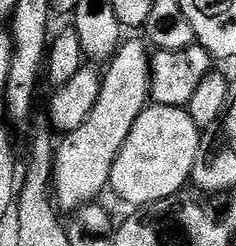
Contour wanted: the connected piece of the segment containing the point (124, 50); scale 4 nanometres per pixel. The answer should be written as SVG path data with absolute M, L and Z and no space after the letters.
M143 39L128 40L121 43L120 49L107 61L100 77L100 89L98 90L98 102L94 110L90 110L90 118L78 126L78 130L67 133L59 141L56 150L56 161L52 171L52 195L56 202L56 207L61 213L75 214L79 208L85 208L87 204L97 203L101 199L104 188L109 187L114 162L126 142L130 138L130 130L134 130L134 122L149 107L152 94L152 70L150 67L150 48Z

